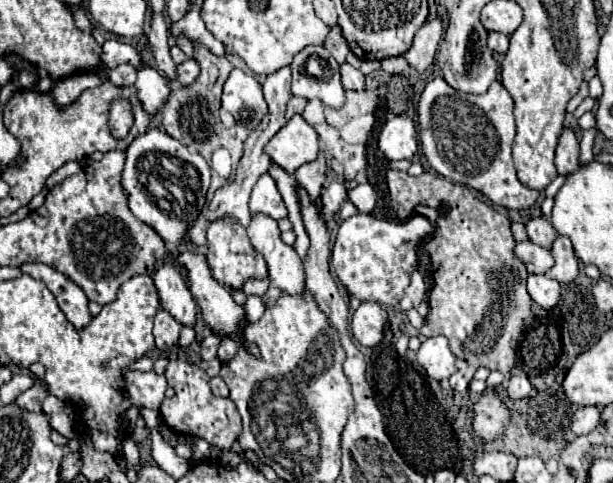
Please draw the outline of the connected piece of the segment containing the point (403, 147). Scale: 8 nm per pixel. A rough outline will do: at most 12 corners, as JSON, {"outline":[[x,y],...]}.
{"outline":[[389,116],[379,148],[389,160],[413,158],[419,148],[415,122]]}

